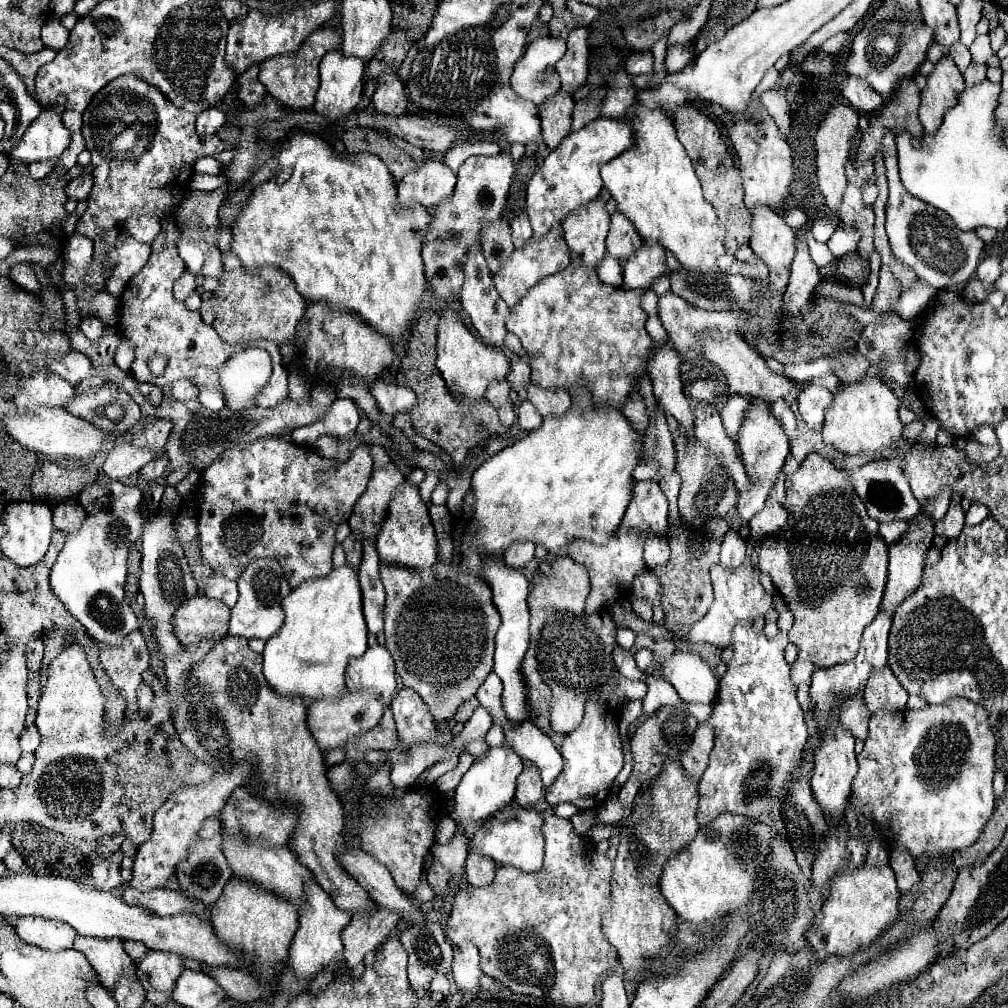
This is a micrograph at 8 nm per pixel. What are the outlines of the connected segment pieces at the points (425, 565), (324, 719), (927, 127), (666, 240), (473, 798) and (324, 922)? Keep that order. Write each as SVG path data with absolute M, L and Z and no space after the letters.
M404 481L394 493L394 499L388 507L388 517L376 539L376 551L380 559L388 565L410 567L410 569L430 569L436 563L438 543L436 543L430 515L428 515L428 505L424 505L424 501L420 499L418 487L412 485L410 481Z
M348 691L348 695L344 695L342 699L314 701L308 707L308 721L306 723L308 723L312 737L316 739L318 747L326 751L326 749L336 749L336 747L344 745L352 735L360 735L360 733L376 727L382 713L384 713L384 703L380 701L378 695Z
M942 57L932 69L926 89L922 91L918 117L926 135L938 131L944 115L958 103L958 97L964 87L964 79L956 63L952 63L950 57Z
M638 107L636 111L636 117L634 117L634 139L636 139L636 147L614 157L612 161L608 161L606 165L600 167L600 173L602 173L602 181L604 181L604 187L610 191L612 199L616 201L618 205L618 211L624 213L632 225L636 227L638 235L652 243L652 241L658 241L660 245L664 245L664 249L672 251L674 257L682 263L684 269L690 269L690 271L702 271L702 273L710 273L714 269L720 269L730 275L741 275L737 273L737 262L732 264L718 264L718 257L728 254L733 256L736 260L735 254L728 253L724 249L724 239L726 239L726 231L716 225L716 219L714 221L694 221L694 227L688 227L684 229L684 213L716 213L712 205L708 205L708 201L704 199L702 193L701 183L694 173L694 165L690 163L690 157L686 155L682 143L678 141L676 137L676 129L674 125L670 123L670 119L666 117L664 111L660 109L646 109L646 107Z
M504 741L502 747L492 747L484 757L476 759L474 765L464 773L460 785L454 791L454 811L452 819L466 825L472 823L484 823L490 819L496 811L504 809L516 793L516 779L520 771L524 769L522 759L512 751L512 747Z
M308 881L306 895L304 895L304 907L300 913L300 927L294 935L294 941L290 945L290 967L298 973L298 979L312 979L318 973L326 971L330 963L340 955L342 941L340 931L350 923L352 915L348 911L338 909L328 893L322 891L322 887L316 881Z

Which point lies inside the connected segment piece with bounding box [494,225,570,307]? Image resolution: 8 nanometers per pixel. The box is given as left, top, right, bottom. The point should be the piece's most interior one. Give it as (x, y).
(547, 255)

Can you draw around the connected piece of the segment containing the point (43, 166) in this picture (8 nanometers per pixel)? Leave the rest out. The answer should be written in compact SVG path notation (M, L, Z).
M50 161L50 163L32 163L32 165L28 165L28 175L32 175L32 179L42 179L54 169L54 165L56 165L54 161Z

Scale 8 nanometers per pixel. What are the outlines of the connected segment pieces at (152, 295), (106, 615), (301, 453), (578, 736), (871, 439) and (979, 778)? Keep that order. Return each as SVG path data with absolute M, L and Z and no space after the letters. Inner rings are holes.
M164 247L158 253L152 253L148 263L140 269L138 275L134 275L122 297L120 297L120 333L136 345L134 353L136 359L132 363L132 377L142 383L158 385L160 389L172 387L178 379L188 379L196 387L208 387L208 389L220 389L218 371L222 363L234 353L234 347L224 343L212 325L206 325L198 311L188 311L182 301L176 301L172 297L172 285L174 281L186 271L184 261L180 259L176 247ZM128 315L128 325L126 325ZM152 355L164 355L168 359L168 365L164 369L164 375L154 377L148 369L148 359Z
M128 487L128 491L108 507L88 515L82 527L66 537L50 571L52 593L86 627L92 639L108 645L120 645L130 631L138 629L132 607L124 603L124 581L128 547L132 541L138 541L144 531L142 505L142 491L138 487Z
M266 437L266 439L258 439L256 443L244 447L244 449L232 449L228 453L222 455L220 461L214 461L210 467L206 467L206 471L202 473L200 477L200 511L198 511L198 537L200 537L200 551L202 551L202 557L206 557L206 563L210 565L212 571L216 573L222 573L222 575L228 575L230 579L238 579L240 573L246 569L246 565L254 559L260 559L260 557L274 557L274 559L280 559L280 565L282 569L286 571L286 579L290 583L290 587L298 587L300 583L308 581L308 579L318 579L318 577L324 577L332 571L332 551L334 551L334 545L336 545L336 527L340 523L344 523L350 515L352 515L352 509L354 509L354 503L356 499L364 493L366 485L368 485L368 479L370 479L370 473L372 473L372 455L370 455L370 445L362 443L358 445L350 457L346 461L336 461L336 459L324 459L322 455L316 453L316 449L312 447L306 447L306 445L296 445L294 441L286 439L286 437ZM326 469L336 469L336 473L324 481L322 485L316 483L316 473L318 471L326 471Z
M616 673L610 685L604 685L600 693L588 699L586 715L580 727L570 735L566 735L560 745L564 769L554 781L554 785L546 791L546 801L552 807L556 807L558 803L574 803L578 809L594 809L608 797L610 785L624 765L622 741L618 733L618 719L620 719L618 713L626 701L642 699L646 692L647 684L643 680L631 681Z
M866 377L858 383L842 385L838 393L834 393L834 403L826 411L822 439L844 455L888 451L902 439L904 425L898 417L898 409L900 399L882 379Z
M950 699L942 705L928 705L922 711L910 711L910 709L902 709L896 713L874 713L870 719L870 729L868 729L868 737L864 741L864 749L858 755L858 775L852 781L852 795L850 795L850 803L858 809L860 815L864 815L868 821L876 823L882 831L882 835L886 837L886 843L890 845L890 849L902 849L908 851L912 855L912 859L916 861L916 865L926 865L932 861L932 857L940 857L946 853L954 853L954 851L962 851L966 847L970 847L980 831L984 829L984 825L988 823L994 805L996 805L996 797L992 793L992 777L994 777L994 747L996 747L996 739L994 733L988 725L988 713L984 707L980 707L978 703L972 703L970 699Z

